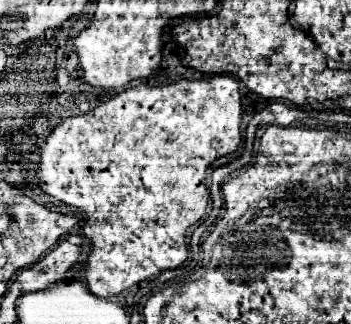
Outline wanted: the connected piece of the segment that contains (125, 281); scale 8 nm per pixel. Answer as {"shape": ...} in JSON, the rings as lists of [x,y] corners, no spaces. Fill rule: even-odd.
{"shape":[[[220,74],[220,76],[212,76],[212,78],[200,78],[200,80],[178,80],[178,82],[166,84],[166,86],[128,88],[128,90],[112,96],[110,100],[102,102],[94,110],[90,110],[82,116],[76,116],[76,118],[68,118],[52,128],[44,146],[40,148],[38,188],[42,188],[46,194],[54,196],[56,200],[60,200],[64,204],[80,208],[86,214],[86,222],[84,222],[82,230],[84,230],[84,236],[92,242],[92,250],[88,252],[88,260],[86,260],[86,282],[88,282],[88,290],[94,296],[108,298],[108,296],[120,294],[122,290],[126,290],[142,280],[156,278],[164,270],[172,270],[172,268],[182,266],[182,262],[188,258],[186,232],[190,226],[198,224],[206,216],[206,208],[208,208],[208,200],[210,200],[206,170],[218,158],[234,154],[238,150],[238,146],[242,144],[240,122],[242,122],[242,96],[240,96],[238,82],[232,76]]]}

